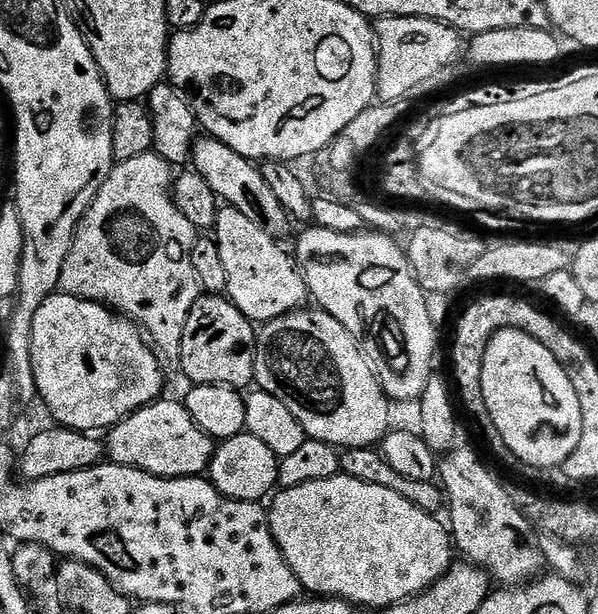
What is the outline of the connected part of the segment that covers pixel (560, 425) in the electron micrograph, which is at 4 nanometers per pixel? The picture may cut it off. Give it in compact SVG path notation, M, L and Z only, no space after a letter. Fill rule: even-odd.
M505 327L490 338L482 363L482 395L488 412L487 420L492 421L505 447L524 465L533 465L536 469L563 466L578 447L578 439L582 439L582 407L578 403L574 383L570 383L555 355L526 331Z

